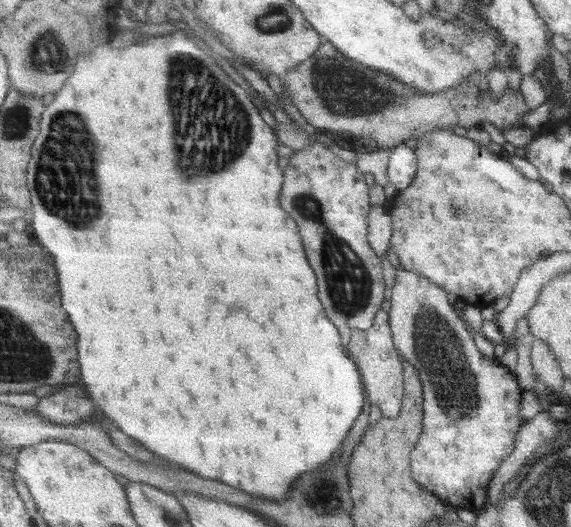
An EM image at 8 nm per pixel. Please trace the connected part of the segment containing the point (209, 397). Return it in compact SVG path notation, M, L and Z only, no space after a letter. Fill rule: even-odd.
M182 30L171 32L163 37L146 37L143 36L141 41L135 42L129 47L117 49L109 43L99 44L95 48L83 53L81 59L77 61L77 71L69 77L69 83L65 83L65 87L55 95L55 101L45 109L43 113L43 121L41 121L41 133L33 145L31 151L31 163L29 163L29 171L27 174L27 183L29 191L31 191L31 199L33 199L33 211L31 219L31 236L43 245L42 247L55 259L55 267L59 273L59 285L61 285L61 293L63 293L63 307L67 309L67 313L71 323L74 325L77 333L79 333L79 363L82 369L82 384L89 390L89 395L93 401L97 403L101 411L116 423L118 429L123 430L127 435L139 440L139 442L149 451L158 454L158 458L169 462L170 467L177 469L187 469L188 472L194 473L206 479L220 480L226 485L241 488L250 494L263 496L269 500L285 500L290 497L291 490L295 487L293 479L297 479L301 473L316 471L319 466L327 465L339 454L341 447L351 433L353 423L357 421L357 417L363 411L367 391L364 387L364 380L357 365L348 351L343 347L343 337L339 335L337 325L328 318L328 312L321 305L319 297L317 297L317 277L315 271L311 269L305 249L303 249L303 241L299 235L299 227L293 221L293 217L289 217L289 213L281 207L279 203L279 195L283 185L283 169L279 167L279 153L277 149L281 147L279 136L274 129L271 129L263 117L259 109L253 105L253 101L249 98L249 92L240 87L221 69L219 64L209 55L209 50L196 39L192 39ZM55 137L61 143L63 151L55 151Z

